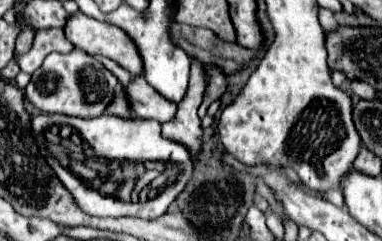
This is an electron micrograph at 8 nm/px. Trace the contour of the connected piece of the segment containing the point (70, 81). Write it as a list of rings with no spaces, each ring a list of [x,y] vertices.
[[[72,49],[72,53],[50,53],[40,69],[32,73],[26,97],[34,107],[44,113],[64,113],[76,117],[98,117],[104,113],[110,97],[114,95],[118,79],[92,55],[82,49]]]

